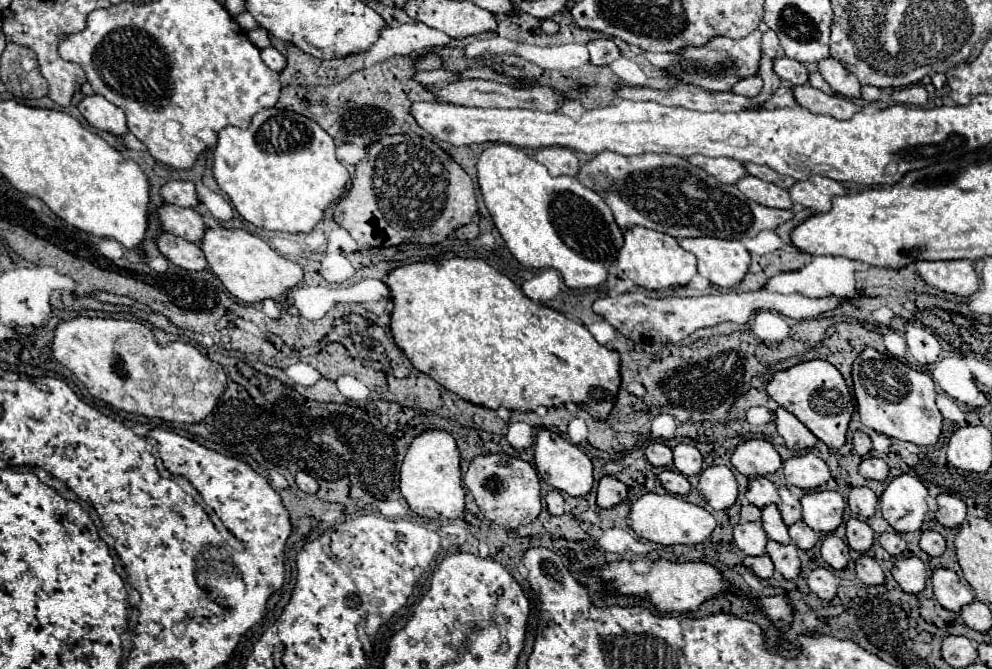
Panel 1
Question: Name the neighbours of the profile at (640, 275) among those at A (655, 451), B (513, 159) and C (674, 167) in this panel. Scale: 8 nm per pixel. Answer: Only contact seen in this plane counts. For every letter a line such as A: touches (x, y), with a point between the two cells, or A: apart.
A: apart
B: touches (618, 251)
C: touches (651, 229)

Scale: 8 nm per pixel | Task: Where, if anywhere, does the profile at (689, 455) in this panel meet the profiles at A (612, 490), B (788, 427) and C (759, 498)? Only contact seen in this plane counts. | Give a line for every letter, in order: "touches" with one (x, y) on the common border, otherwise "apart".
A: apart
B: apart
C: apart

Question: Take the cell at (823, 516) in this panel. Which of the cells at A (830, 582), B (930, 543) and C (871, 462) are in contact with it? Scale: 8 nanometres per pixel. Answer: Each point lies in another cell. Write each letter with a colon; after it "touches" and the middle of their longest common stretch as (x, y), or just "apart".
A: apart
B: apart
C: apart

